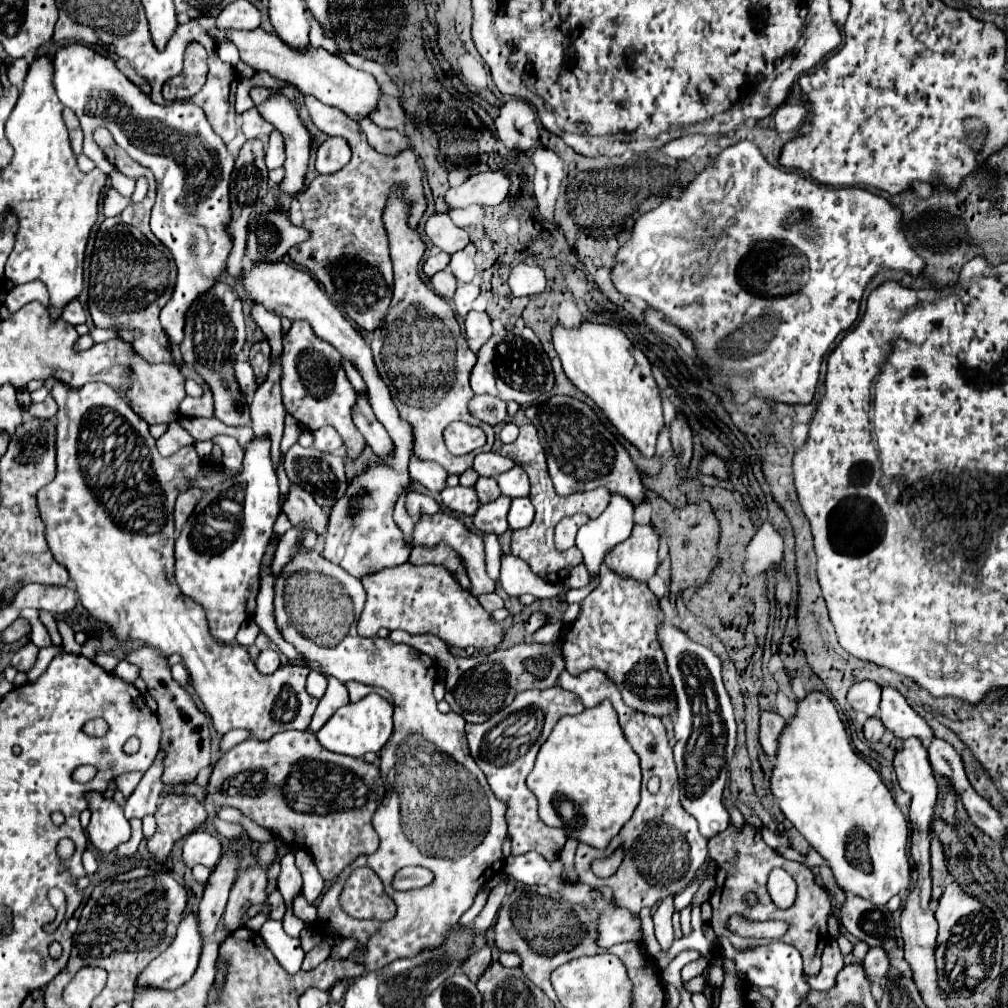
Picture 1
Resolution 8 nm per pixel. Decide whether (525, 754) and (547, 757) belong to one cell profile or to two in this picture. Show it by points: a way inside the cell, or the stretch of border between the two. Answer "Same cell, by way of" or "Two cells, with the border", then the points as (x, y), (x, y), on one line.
Two cells, with the border (536, 796), (528, 789), (526, 779), (534, 768), (540, 747), (546, 742), (556, 723), (560, 720)

